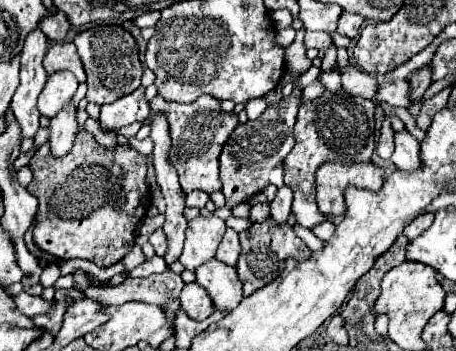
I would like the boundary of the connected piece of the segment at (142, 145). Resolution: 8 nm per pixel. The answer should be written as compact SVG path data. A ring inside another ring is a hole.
M130 137L128 139L131 147L136 148L136 150L144 155L149 155L153 152L154 143L150 137L145 140L138 140L136 137Z

